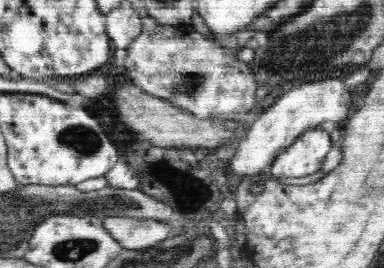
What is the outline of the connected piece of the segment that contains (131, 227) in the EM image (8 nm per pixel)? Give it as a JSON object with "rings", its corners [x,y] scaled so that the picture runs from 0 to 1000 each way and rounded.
{"rings":[[[276,810],[268,832],[284,866],[292,858],[289,881],[333,933],[401,918],[461,866],[427,828],[344,810]]]}

